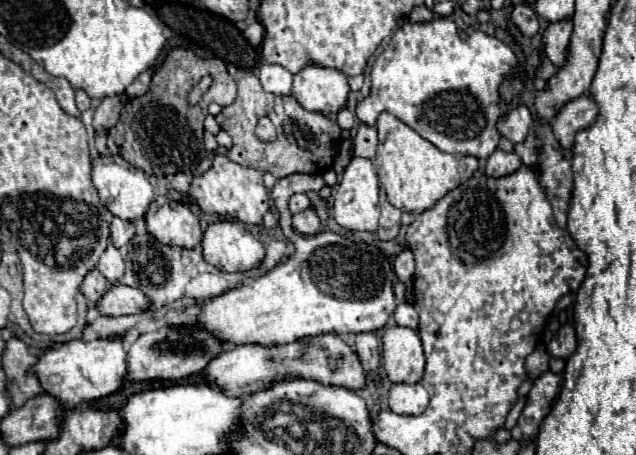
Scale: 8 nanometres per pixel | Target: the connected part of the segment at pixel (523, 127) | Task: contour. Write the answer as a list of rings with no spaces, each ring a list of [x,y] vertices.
[[[517,105],[513,111],[509,111],[505,117],[497,121],[497,129],[513,143],[523,143],[525,135],[529,135],[531,123],[533,123],[531,111],[525,105]]]

